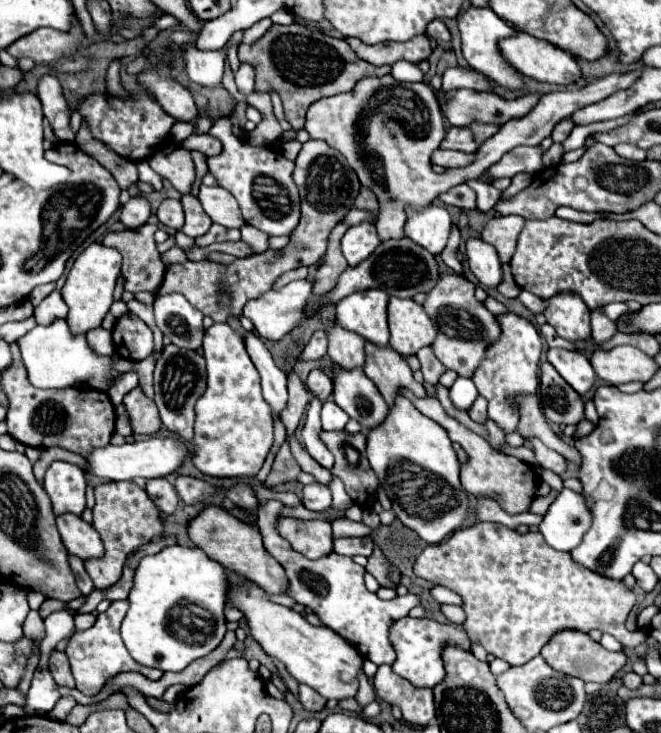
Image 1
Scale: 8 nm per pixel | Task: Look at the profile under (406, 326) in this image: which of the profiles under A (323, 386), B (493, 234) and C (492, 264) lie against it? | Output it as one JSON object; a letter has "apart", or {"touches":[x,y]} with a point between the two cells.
{"A":"apart","B":"apart","C":"apart"}

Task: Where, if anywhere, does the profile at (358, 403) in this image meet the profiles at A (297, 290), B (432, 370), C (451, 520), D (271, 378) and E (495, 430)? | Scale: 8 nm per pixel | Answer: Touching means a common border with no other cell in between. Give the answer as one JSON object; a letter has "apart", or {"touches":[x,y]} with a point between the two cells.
{"A":"apart","B":"apart","C":{"touches":[381,423]},"D":"apart","E":"apart"}

